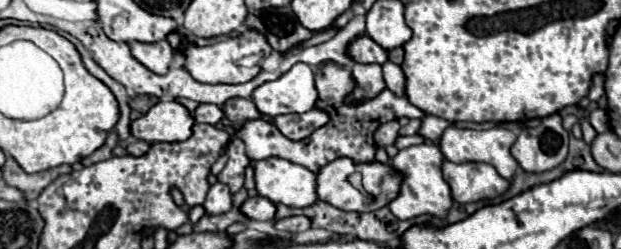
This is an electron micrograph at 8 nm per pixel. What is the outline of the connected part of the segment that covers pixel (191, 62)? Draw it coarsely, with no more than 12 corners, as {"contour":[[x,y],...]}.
{"contour":[[255,30],[211,46],[185,42],[185,70],[205,84],[241,84],[259,72],[237,62],[269,50]]}

